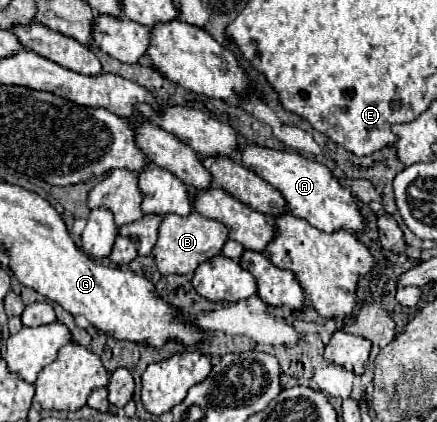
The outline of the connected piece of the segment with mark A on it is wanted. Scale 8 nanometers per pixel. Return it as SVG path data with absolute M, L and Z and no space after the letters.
M246 144L244 148L238 148L238 152L242 164L248 170L256 172L260 178L270 182L276 190L280 190L290 214L306 218L314 228L320 228L324 232L340 228L348 232L358 232L364 228L364 216L356 206L356 198L352 198L348 188L340 186L340 182L324 164L304 158L294 150L272 150L258 144Z

